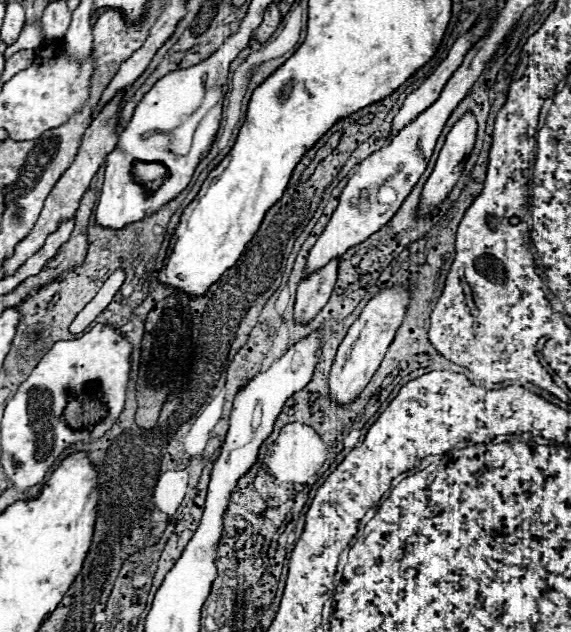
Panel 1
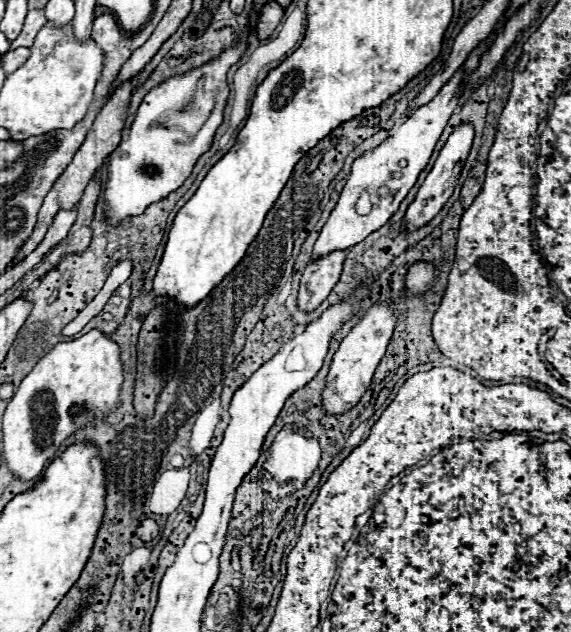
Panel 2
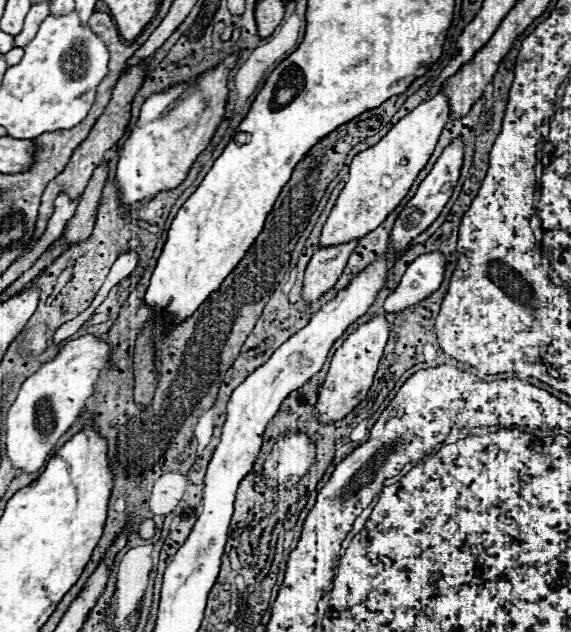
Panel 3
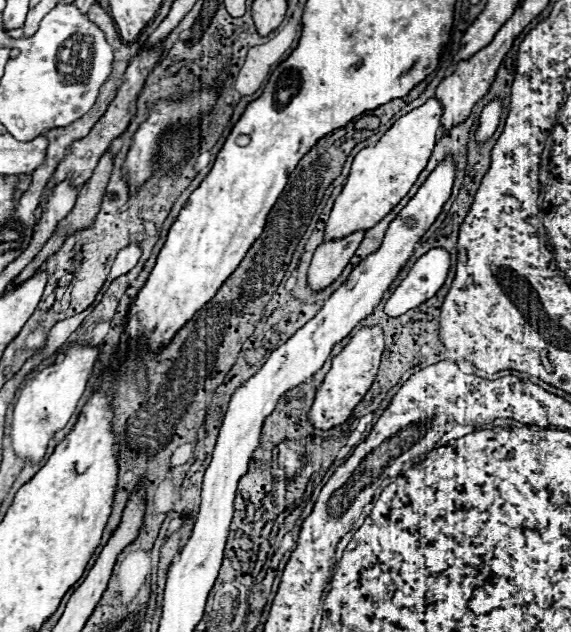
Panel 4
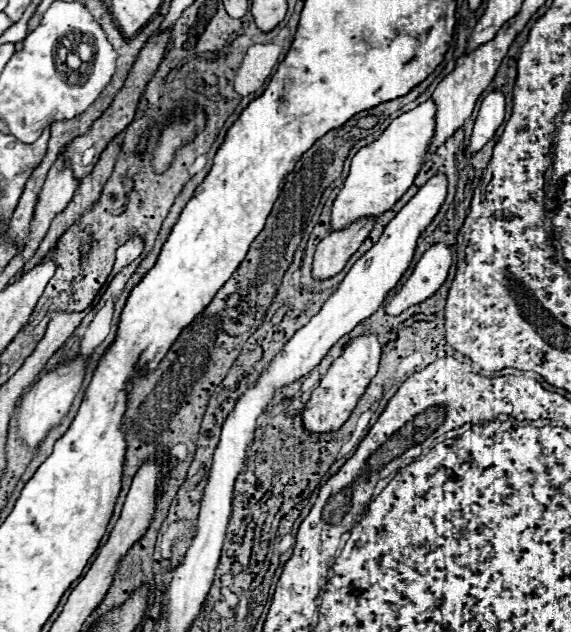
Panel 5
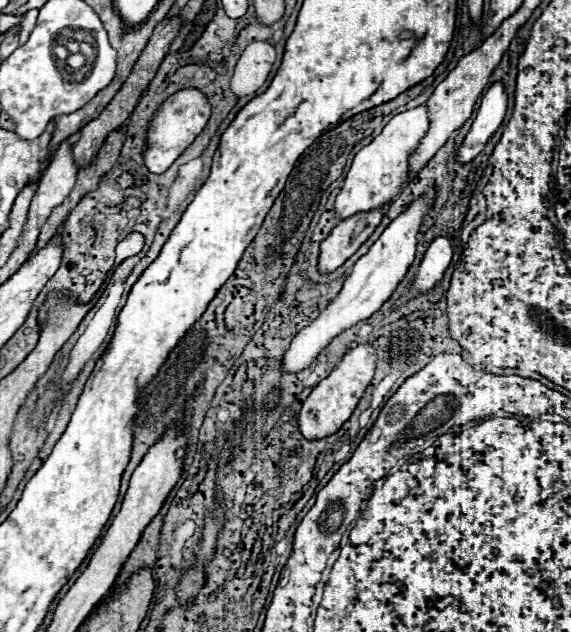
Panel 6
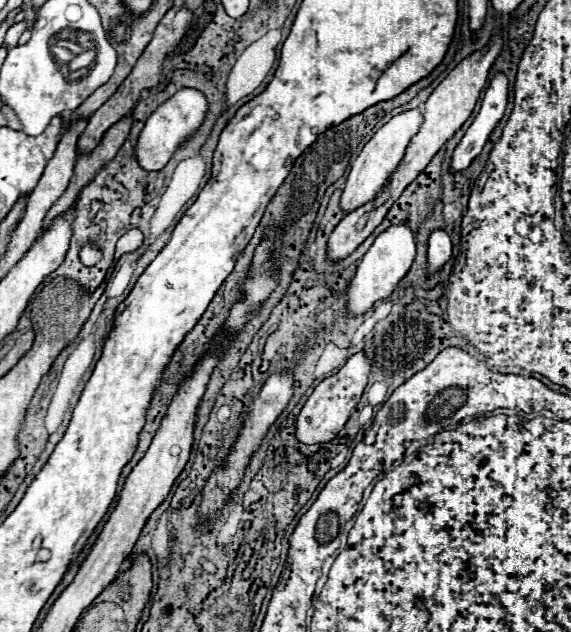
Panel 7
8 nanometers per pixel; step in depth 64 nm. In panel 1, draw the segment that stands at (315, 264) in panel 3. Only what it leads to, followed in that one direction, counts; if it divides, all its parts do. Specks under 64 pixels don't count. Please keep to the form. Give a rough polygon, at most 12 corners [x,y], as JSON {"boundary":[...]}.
{"boundary":[[340,258],[300,282],[294,306],[298,322],[324,308],[336,284]]}

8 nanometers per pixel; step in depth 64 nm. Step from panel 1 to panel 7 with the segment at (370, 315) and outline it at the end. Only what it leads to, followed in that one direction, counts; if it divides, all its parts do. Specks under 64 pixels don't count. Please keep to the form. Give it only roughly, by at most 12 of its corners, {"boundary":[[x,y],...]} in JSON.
{"boundary":[[364,352],[322,380],[296,418],[302,444],[330,442],[368,382]]}

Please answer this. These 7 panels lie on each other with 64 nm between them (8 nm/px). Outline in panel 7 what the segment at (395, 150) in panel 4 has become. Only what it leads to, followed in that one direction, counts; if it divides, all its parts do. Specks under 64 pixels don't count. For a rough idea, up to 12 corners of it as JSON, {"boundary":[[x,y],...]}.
{"boundary":[[422,114],[394,116],[354,160],[340,200],[352,212],[386,186]]}

